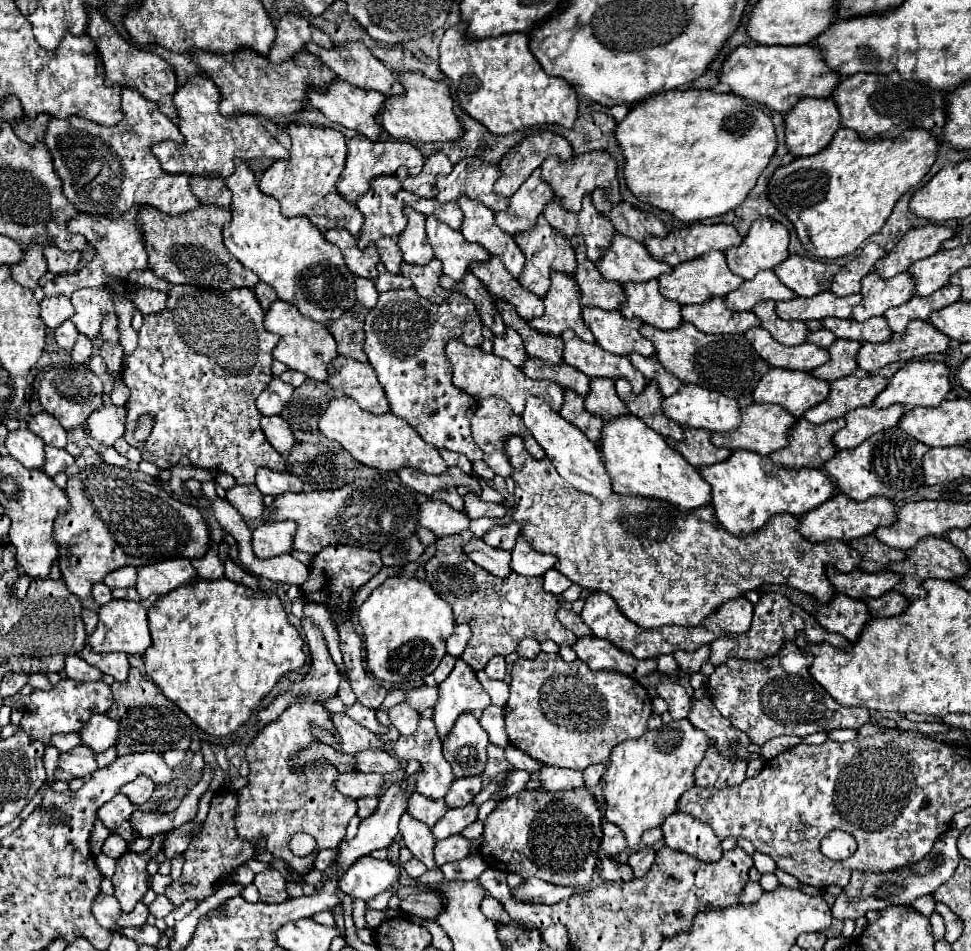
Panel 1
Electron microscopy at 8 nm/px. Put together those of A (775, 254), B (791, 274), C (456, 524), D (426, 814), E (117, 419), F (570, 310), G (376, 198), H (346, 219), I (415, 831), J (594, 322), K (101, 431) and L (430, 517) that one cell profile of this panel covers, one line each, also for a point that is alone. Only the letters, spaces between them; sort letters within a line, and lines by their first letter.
A
B
C L
D
E K
F
G
H
I
J

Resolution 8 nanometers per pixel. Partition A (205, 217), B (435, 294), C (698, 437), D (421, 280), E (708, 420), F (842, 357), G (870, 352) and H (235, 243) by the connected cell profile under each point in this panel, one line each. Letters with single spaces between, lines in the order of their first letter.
A
B D
C
E
F
G
H

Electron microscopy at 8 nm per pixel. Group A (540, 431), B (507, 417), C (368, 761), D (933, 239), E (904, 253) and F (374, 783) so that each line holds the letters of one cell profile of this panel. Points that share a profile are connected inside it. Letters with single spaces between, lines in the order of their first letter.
A
B
C
D E
F

